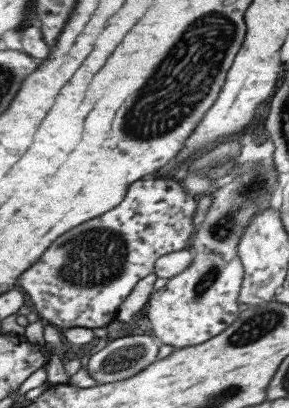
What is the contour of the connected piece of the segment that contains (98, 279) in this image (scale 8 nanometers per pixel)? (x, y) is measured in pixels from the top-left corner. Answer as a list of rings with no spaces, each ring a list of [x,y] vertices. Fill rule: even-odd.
[[[150,176],[133,181],[119,205],[101,213],[94,220],[77,225],[73,229],[73,235],[63,233],[57,241],[53,241],[49,249],[45,249],[45,253],[25,273],[21,273],[21,277],[17,279],[19,287],[37,311],[38,319],[44,323],[63,329],[81,326],[85,329],[106,327],[115,320],[117,307],[135,283],[153,273],[154,261],[159,256],[188,247],[189,238],[195,232],[195,225],[192,224],[195,206],[196,198],[187,194],[181,188],[181,183],[172,178]]]

